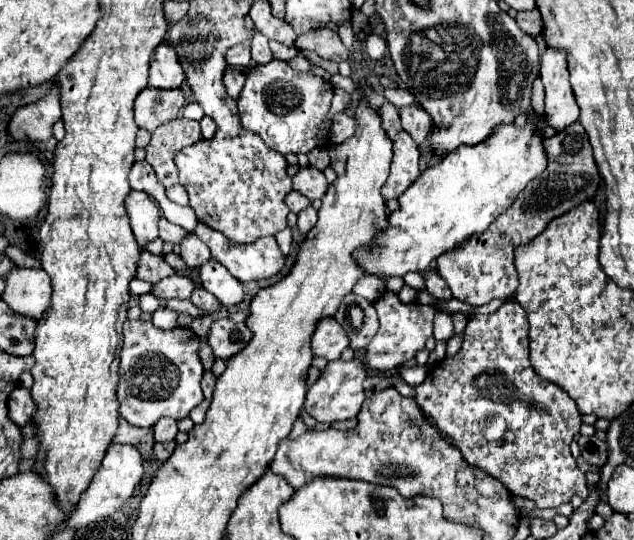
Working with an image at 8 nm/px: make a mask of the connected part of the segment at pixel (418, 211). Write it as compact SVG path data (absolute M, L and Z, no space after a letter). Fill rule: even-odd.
M537 114L527 118L527 124L523 128L517 128L515 124L499 126L487 142L481 142L479 146L459 146L459 150L447 154L447 158L441 160L441 164L435 164L427 168L411 186L399 196L399 210L389 214L389 226L385 228L385 234L375 234L375 238L353 252L357 264L365 270L365 274L377 276L381 280L387 280L391 276L403 278L407 272L423 272L431 266L433 260L437 260L441 254L453 250L455 246L469 240L473 234L481 234L487 230L487 226L503 214L515 196L531 182L531 178L539 176L547 166L547 156L543 154L543 138L535 134L537 128L545 126L543 116Z

